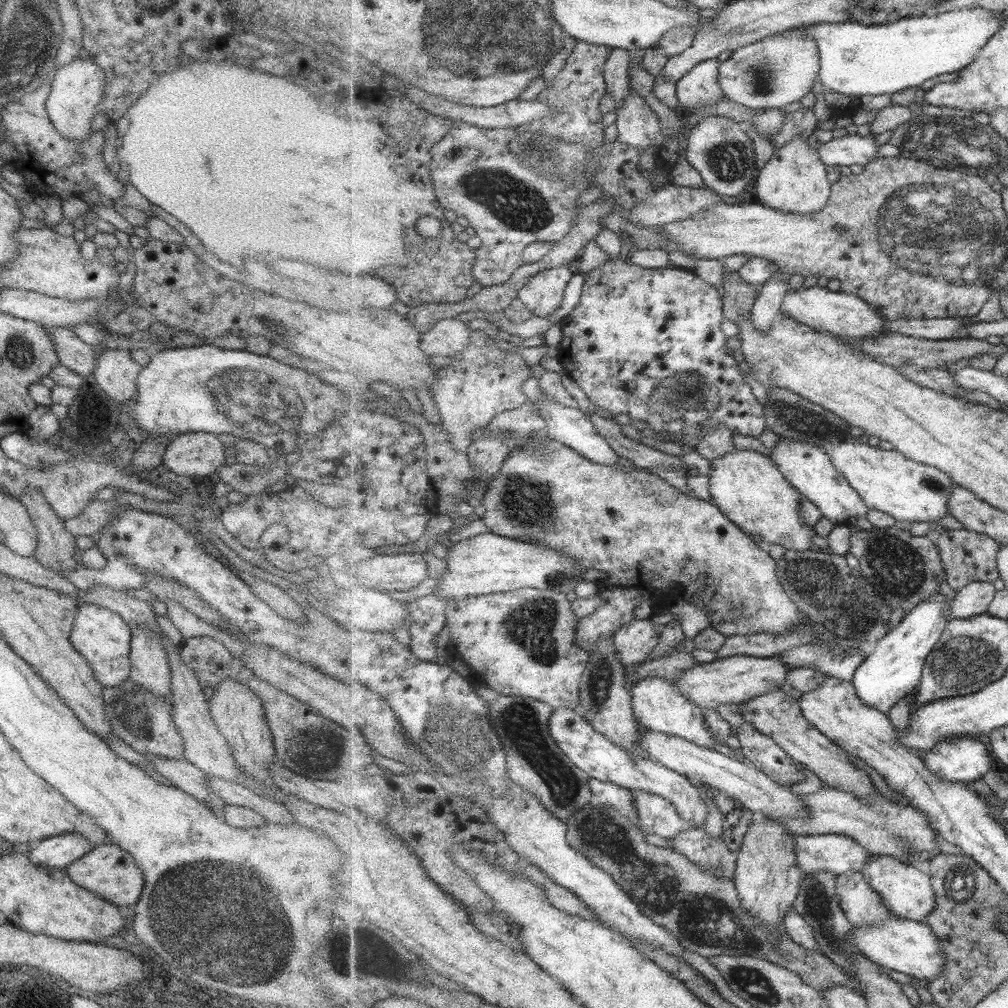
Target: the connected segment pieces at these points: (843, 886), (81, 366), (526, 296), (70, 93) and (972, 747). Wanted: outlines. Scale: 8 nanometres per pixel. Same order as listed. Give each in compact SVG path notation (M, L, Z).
M862 872L838 876L837 894L841 898L843 912L854 926L879 924L896 916L886 908L883 896L871 888Z
M50 326L47 330L52 338L59 363L82 377L93 372L97 354L91 345L81 341L69 328Z
M572 264L551 267L534 274L518 292L521 299L537 316L553 314L563 300L565 288L573 278Z
M78 55L69 62L69 64L63 64L58 66L50 79L50 89L48 90L48 97L46 98L44 107L48 114L51 124L55 127L55 130L59 134L62 134L68 141L74 143L80 143L89 133L93 132L90 130L90 120L92 116L97 113L95 105L98 104L99 99L102 95L104 85L104 72L93 63L89 58L83 60Z
M975 737L949 738L926 754L928 767L942 779L971 784L993 768L989 748Z

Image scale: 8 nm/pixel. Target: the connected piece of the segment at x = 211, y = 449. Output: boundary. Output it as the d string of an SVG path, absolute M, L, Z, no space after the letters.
M187 432L172 437L161 458L170 473L187 477L209 476L228 463L230 451L217 436L210 433Z

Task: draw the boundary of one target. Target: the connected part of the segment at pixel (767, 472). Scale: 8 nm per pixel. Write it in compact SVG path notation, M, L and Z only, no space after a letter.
M751 449L732 451L710 462L709 492L715 504L745 534L757 536L767 544L781 545L787 551L807 550L816 534L800 515L801 501L807 498L787 481L772 458Z

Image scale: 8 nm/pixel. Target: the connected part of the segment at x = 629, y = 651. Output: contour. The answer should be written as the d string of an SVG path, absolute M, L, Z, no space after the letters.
M651 617L635 619L621 627L614 636L618 657L626 664L643 662L660 643L660 634Z

